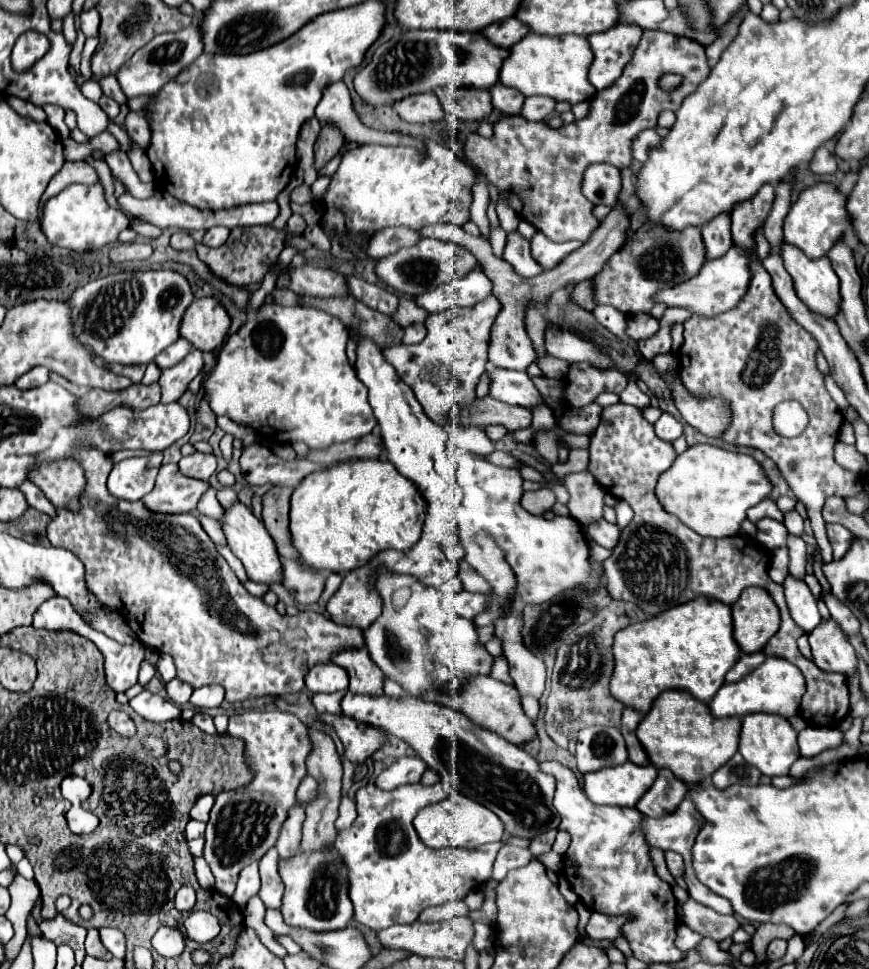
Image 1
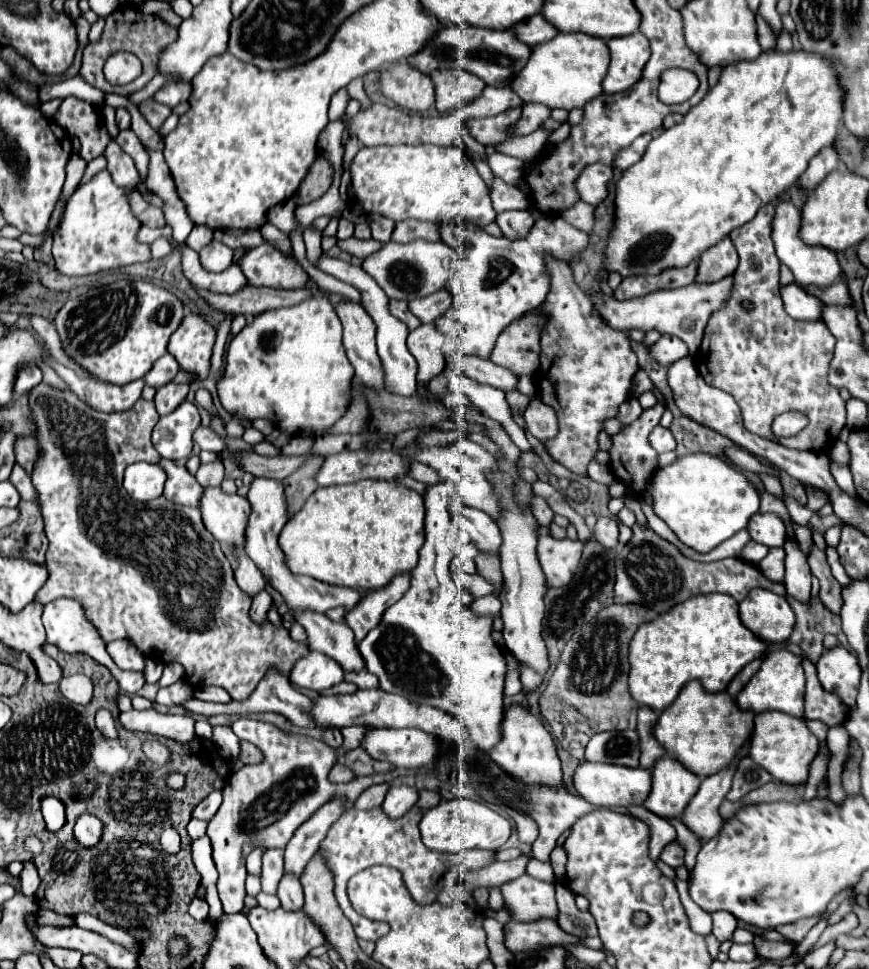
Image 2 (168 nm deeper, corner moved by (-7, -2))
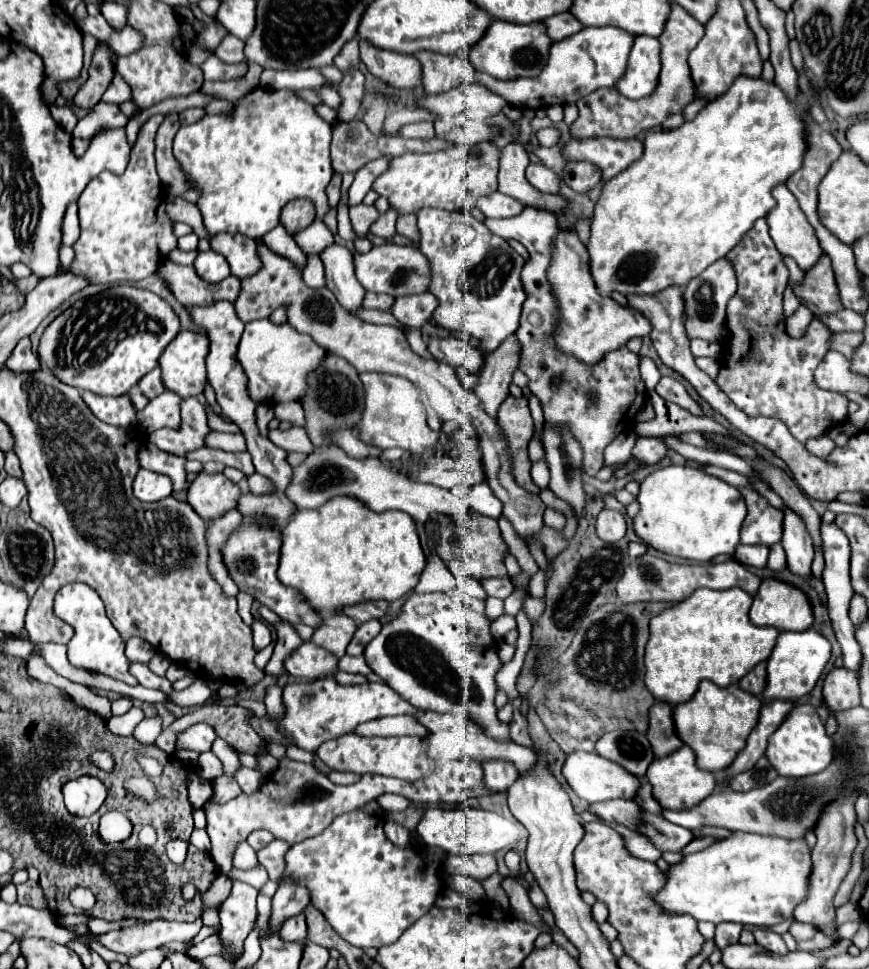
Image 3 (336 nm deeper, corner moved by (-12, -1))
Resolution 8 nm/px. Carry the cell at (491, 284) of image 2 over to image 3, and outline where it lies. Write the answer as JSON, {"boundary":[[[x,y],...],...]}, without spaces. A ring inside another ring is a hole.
{"boundary":[[[422,208],[418,212],[420,250],[432,262],[430,292],[440,300],[432,320],[446,330],[476,336],[480,350],[490,354],[502,340],[518,330],[520,308],[526,300],[520,272],[524,258],[508,242],[492,234],[480,220],[466,212]]]}

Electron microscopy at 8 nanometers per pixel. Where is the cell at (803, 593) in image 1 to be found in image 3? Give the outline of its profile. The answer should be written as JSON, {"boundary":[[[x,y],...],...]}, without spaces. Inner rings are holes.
{"boundary":[[[784,508],[784,536],[782,536],[782,546],[786,550],[786,560],[788,560],[788,570],[796,576],[808,578],[810,576],[810,566],[814,558],[814,548],[812,548],[812,538],[802,522],[802,518],[792,512],[790,508]]]}

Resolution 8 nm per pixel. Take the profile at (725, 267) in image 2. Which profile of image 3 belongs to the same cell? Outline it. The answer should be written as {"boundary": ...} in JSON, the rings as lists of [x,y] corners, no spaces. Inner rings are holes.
{"boundary":[[[720,258],[704,274],[692,278],[688,286],[684,288],[684,300],[686,300],[686,332],[688,338],[702,338],[708,342],[722,342],[726,338],[724,318],[726,318],[726,304],[736,294],[736,272],[728,258]]]}

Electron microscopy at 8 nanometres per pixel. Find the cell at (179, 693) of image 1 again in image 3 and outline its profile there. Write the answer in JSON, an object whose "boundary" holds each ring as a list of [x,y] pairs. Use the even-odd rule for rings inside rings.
{"boundary":[[[156,714],[156,716],[144,718],[144,720],[136,726],[136,730],[134,730],[132,736],[134,736],[138,742],[142,742],[142,744],[152,744],[152,742],[158,738],[160,730],[162,730],[162,718]]]}

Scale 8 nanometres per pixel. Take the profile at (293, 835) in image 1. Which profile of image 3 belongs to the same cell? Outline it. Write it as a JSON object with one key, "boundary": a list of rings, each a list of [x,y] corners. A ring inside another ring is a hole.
{"boundary":[[[300,914],[300,918],[288,918],[288,922],[284,922],[284,926],[280,930],[280,936],[290,942],[302,942],[306,938],[304,914]]]}

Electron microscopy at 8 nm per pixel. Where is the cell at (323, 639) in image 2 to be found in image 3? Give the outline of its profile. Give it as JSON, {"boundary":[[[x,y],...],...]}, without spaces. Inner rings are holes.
{"boundary":[[[244,518],[242,526],[230,536],[230,540],[222,552],[224,552],[224,562],[240,590],[252,594],[266,608],[276,612],[282,620],[288,620],[292,624],[302,622],[312,628],[318,628],[322,624],[320,612],[312,610],[312,606],[308,606],[308,602],[304,602],[304,594],[300,594],[300,590],[292,590],[292,588],[284,586],[276,576],[278,558],[280,558],[280,530],[278,528],[256,526],[248,518]]]}

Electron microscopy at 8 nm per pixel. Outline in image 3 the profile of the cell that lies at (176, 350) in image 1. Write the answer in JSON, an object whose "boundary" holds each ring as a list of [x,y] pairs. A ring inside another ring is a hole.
{"boundary":[[[160,368],[148,372],[148,374],[138,382],[138,386],[140,386],[140,390],[142,390],[150,400],[156,398],[158,394],[162,394],[162,392],[164,392],[164,382],[160,382]]]}

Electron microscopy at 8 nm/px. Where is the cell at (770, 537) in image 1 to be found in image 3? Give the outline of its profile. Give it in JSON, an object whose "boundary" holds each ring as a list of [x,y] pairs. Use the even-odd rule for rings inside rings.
{"boundary":[[[740,490],[748,504],[748,516],[740,530],[740,542],[742,544],[766,544],[772,546],[780,542],[784,512],[770,506],[766,498],[762,498],[754,490]]]}

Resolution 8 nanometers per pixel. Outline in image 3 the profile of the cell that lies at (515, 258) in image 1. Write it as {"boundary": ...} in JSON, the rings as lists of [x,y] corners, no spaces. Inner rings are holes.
{"boundary":[[[494,192],[490,196],[484,196],[476,202],[476,206],[488,216],[488,218],[496,218],[496,216],[502,216],[502,218],[508,218],[508,216],[516,216],[522,212],[524,204],[502,194],[502,192]]]}

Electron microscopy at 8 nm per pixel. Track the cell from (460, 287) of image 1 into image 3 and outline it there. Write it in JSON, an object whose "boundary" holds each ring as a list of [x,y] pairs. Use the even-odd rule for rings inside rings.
{"boundary":[[[424,292],[424,294],[396,298],[390,312],[400,324],[420,328],[424,322],[432,318],[434,310],[436,310],[436,296],[430,292]]]}

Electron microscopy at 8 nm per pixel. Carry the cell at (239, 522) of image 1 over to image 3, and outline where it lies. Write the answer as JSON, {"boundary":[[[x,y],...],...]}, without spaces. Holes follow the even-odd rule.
{"boundary":[[[200,472],[188,490],[188,502],[204,522],[208,522],[208,518],[220,518],[220,514],[226,514],[228,510],[234,510],[240,496],[242,490],[224,474],[210,476],[206,472]]]}

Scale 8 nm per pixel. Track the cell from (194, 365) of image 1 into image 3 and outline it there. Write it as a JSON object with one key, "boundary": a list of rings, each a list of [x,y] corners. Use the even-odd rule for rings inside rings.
{"boundary":[[[166,390],[164,394],[150,400],[142,412],[138,412],[140,428],[144,428],[148,434],[164,426],[176,428],[180,424],[180,404],[182,398],[178,394],[172,394],[172,390]]]}

